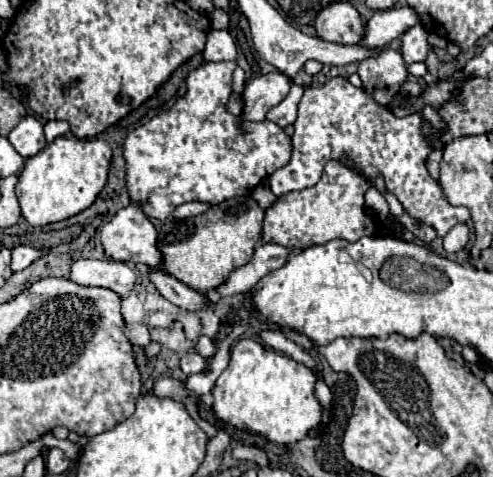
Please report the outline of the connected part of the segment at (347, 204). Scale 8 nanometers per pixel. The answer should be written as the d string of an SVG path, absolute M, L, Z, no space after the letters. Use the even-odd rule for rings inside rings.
M330 160L318 184L300 192L284 194L266 210L262 240L294 250L304 250L308 246L326 244L334 238L356 242L362 236L372 236L376 232L376 224L364 212L364 192L368 188L370 184L360 174L352 172L336 160Z

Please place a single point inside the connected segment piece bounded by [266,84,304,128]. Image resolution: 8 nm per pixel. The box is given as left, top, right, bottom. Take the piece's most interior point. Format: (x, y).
(284, 114)

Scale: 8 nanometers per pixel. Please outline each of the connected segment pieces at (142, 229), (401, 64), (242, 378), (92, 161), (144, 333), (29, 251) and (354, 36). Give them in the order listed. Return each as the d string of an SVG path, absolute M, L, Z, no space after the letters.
M128 206L116 212L116 216L102 226L100 240L104 246L104 254L110 260L118 262L142 262L148 264L152 270L156 270L162 264L162 256L156 248L156 230L148 216L140 210L140 206Z
M384 48L380 56L358 64L358 76L364 92L368 92L380 106L388 106L394 96L400 94L400 88L408 78L408 70L400 52Z
M242 338L230 352L230 364L212 390L212 412L236 426L266 436L276 444L294 444L312 430L322 416L322 406L314 398L316 376L310 368L280 352L264 348L252 338Z
M58 136L42 152L28 158L16 186L16 196L26 222L30 226L44 226L86 210L98 198L108 180L110 160L112 148L108 142L98 138L78 140L66 136Z
M124 324L124 334L126 334L126 338L132 342L132 344L136 344L136 346L146 346L146 344L150 344L150 330L148 330L148 326L146 324Z
M18 246L12 250L12 262L10 262L10 268L12 272L18 272L18 270L24 270L28 268L36 258L40 258L44 254L44 250L36 250L36 248L28 248L28 246Z
M350 2L330 4L316 16L316 32L326 42L336 44L358 44L364 36L364 20Z

